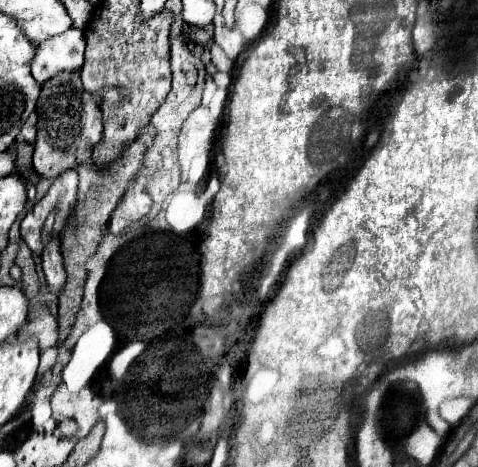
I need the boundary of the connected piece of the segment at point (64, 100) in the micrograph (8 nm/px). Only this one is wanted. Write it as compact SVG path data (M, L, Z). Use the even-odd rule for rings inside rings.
M61 72L57 76L53 76L49 82L41 84L41 94L37 100L37 108L35 108L39 122L37 122L37 140L35 140L35 152L33 152L33 168L47 178L55 178L61 172L75 168L77 164L85 162L91 158L91 150L93 146L101 140L101 106L97 102L97 98L93 98L93 94L89 94L83 88L81 82L81 72Z

